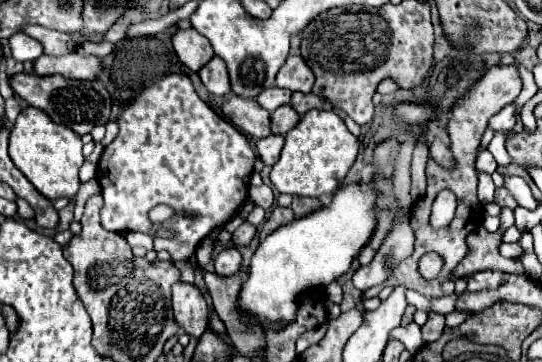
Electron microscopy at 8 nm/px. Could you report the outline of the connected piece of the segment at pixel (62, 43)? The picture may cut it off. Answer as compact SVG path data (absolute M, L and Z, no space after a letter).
M25 24L21 28L21 32L39 40L45 48L45 54L51 54L51 56L61 56L61 54L77 50L77 44L71 40L71 36L57 32L57 30L49 30L49 28L43 28L37 24Z

